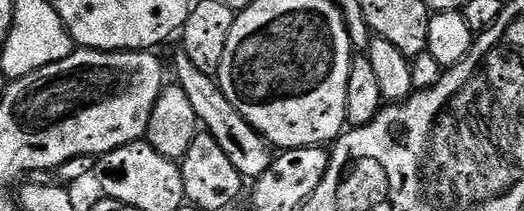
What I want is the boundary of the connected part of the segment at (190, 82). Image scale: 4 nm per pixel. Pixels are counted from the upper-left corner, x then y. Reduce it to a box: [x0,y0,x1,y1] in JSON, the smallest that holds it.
[175,53,274,181]

